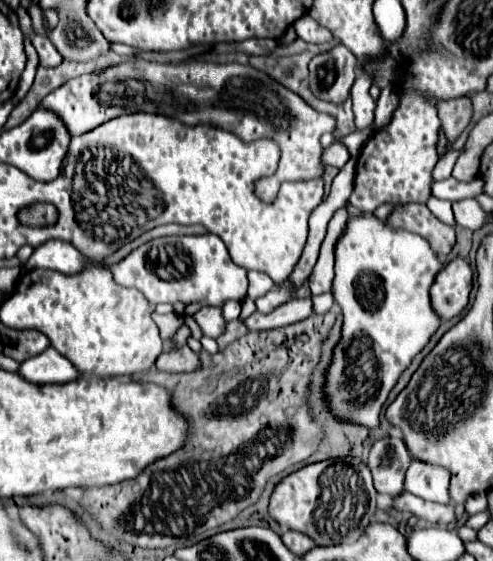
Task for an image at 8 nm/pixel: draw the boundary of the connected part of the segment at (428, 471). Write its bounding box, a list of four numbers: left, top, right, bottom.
[405,461,451,503]

